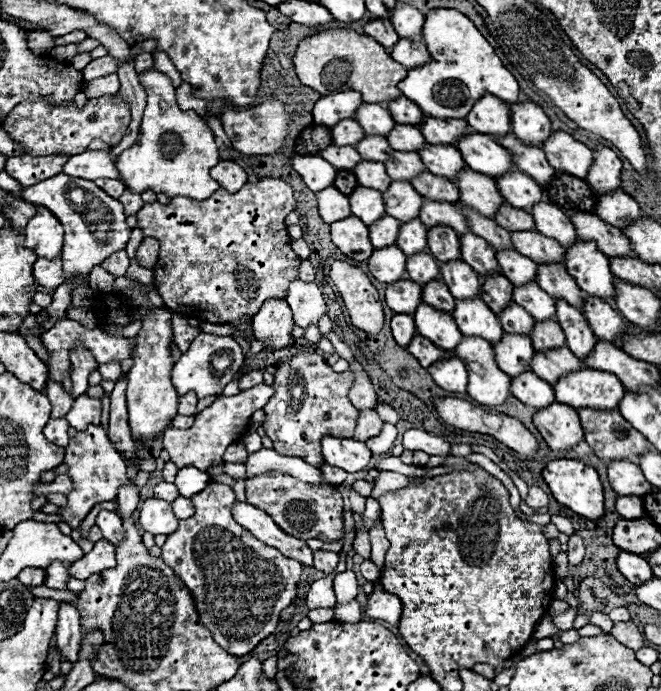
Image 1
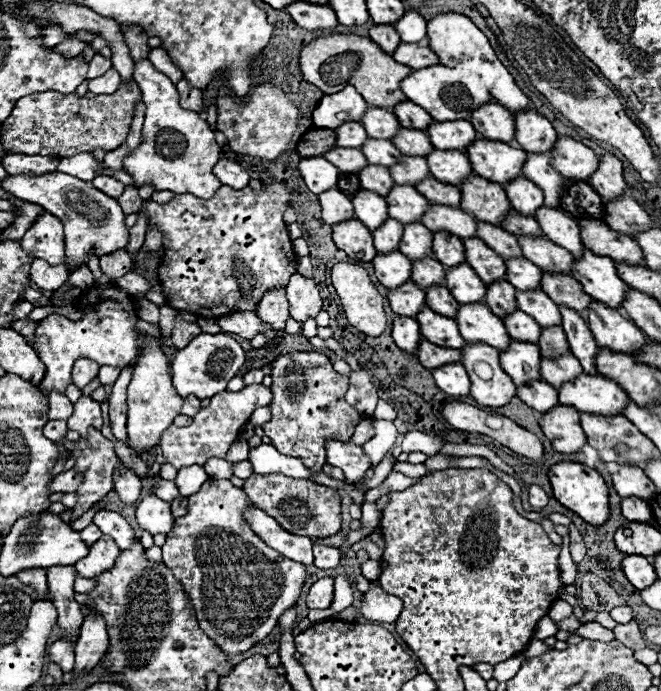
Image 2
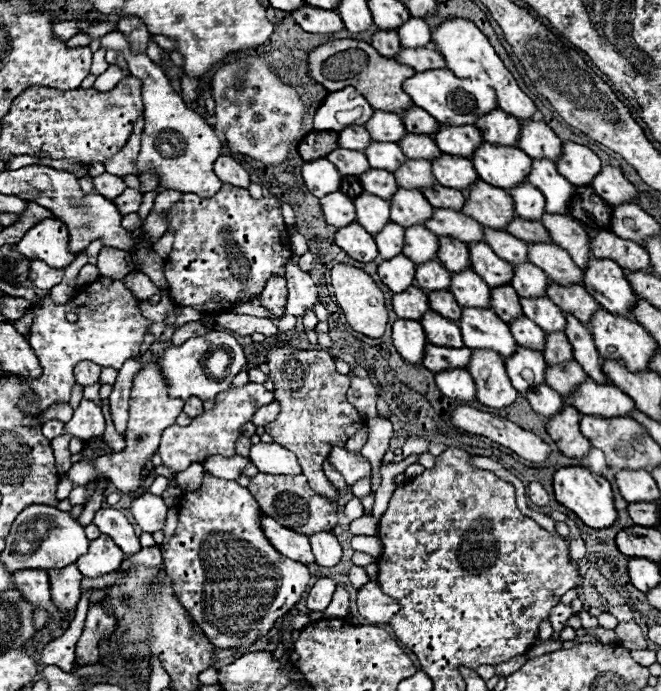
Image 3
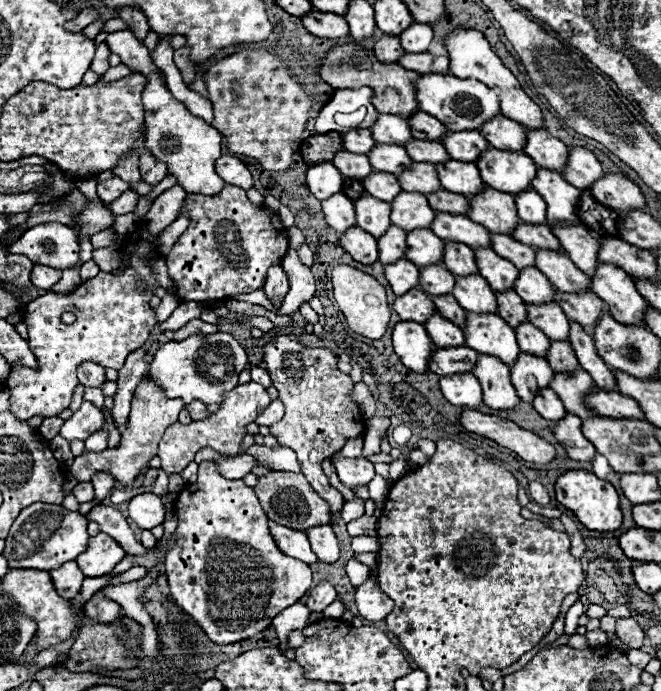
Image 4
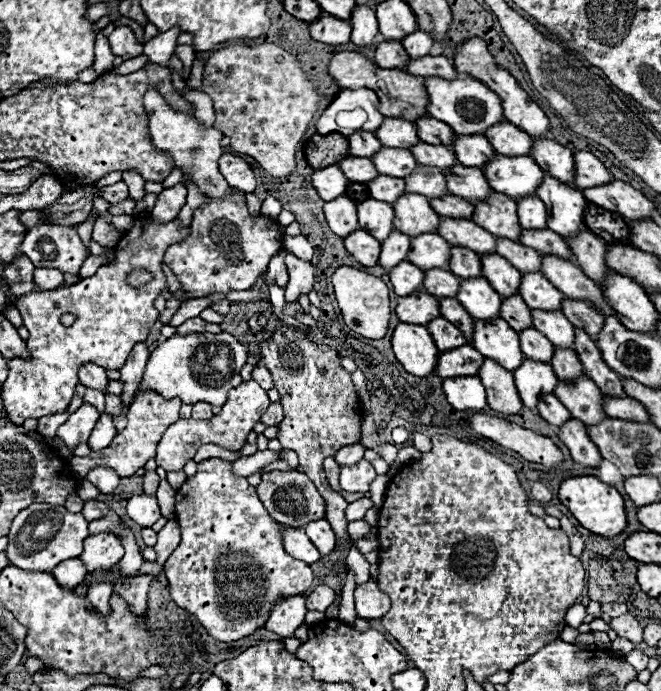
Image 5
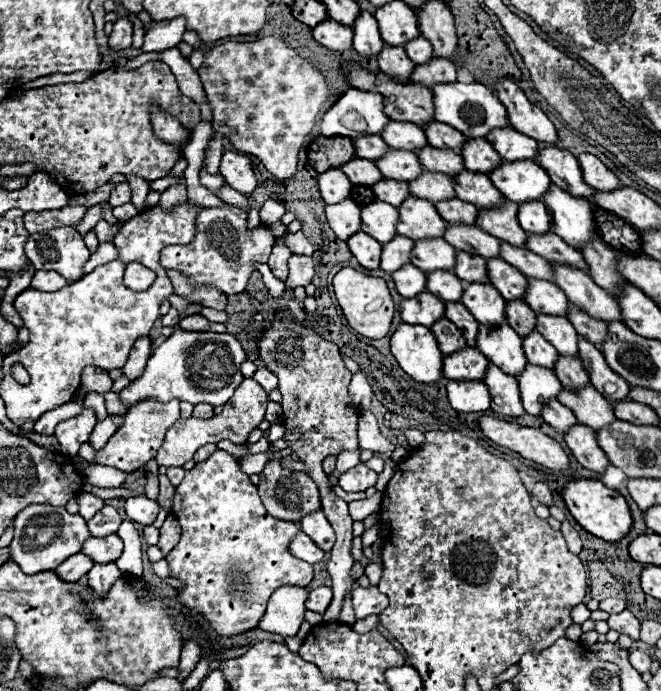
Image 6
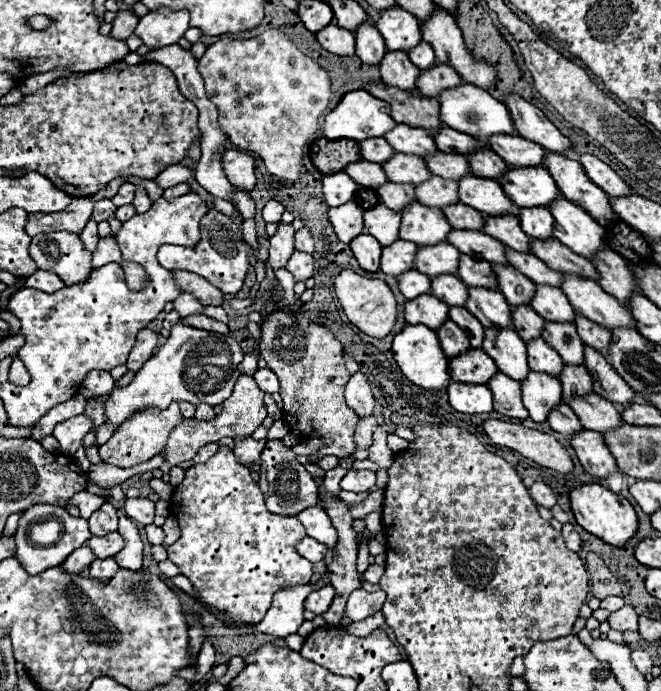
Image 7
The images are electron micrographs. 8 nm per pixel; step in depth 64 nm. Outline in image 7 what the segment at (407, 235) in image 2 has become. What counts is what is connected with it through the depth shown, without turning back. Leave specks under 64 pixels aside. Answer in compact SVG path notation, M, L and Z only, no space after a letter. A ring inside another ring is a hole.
M440 242L436 246L418 246L414 268L428 276L438 274L456 274L458 270L460 252L454 246L448 246L448 242Z

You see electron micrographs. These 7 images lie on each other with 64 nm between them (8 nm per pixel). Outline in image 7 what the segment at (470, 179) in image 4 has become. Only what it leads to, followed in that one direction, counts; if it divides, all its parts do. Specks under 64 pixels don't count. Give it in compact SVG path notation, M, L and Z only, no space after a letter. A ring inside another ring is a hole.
M474 174L462 176L458 180L458 196L462 204L468 204L476 210L480 210L482 214L516 214L520 212L518 206L512 206L512 202L508 202L508 196L500 190L500 186L496 186L496 180L488 180L488 178L476 178Z

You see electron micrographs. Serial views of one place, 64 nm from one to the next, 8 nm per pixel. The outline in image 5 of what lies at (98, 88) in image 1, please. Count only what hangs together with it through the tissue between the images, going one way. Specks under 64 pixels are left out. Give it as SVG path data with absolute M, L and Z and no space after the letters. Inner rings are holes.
M140 56L140 58L134 58L134 60L128 60L128 62L122 62L120 66L116 66L112 70L112 74L118 74L118 76L124 76L124 74L132 74L136 70L140 70L144 64L148 62L146 56Z

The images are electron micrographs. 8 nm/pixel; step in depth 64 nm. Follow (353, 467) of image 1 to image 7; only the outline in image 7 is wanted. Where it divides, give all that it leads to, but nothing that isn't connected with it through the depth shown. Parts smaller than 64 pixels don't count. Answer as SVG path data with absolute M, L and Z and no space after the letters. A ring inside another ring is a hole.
M348 470L340 480L340 488L348 492L368 492L376 484L376 472L372 470Z

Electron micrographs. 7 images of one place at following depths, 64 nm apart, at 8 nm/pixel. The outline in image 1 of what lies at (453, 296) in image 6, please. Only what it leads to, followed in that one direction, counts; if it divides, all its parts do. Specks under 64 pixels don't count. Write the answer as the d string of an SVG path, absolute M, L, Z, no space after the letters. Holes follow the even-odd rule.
M428 252L426 254L412 254L412 258L406 260L406 272L408 272L408 278L418 284L426 284L430 280L440 278L438 262Z

